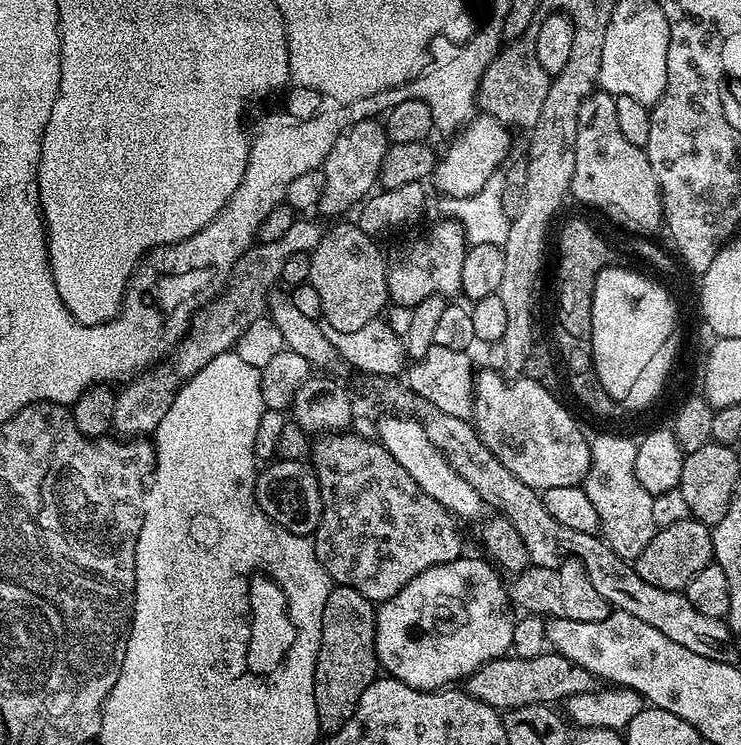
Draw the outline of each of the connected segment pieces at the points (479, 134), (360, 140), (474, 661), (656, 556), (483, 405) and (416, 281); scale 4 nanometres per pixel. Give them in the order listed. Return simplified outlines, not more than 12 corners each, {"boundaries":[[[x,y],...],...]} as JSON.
{"boundaries":[[[477,115],[434,173],[448,198],[479,197],[509,159],[509,129]],[[349,124],[325,158],[318,205],[332,218],[377,187],[390,141]],[[468,554],[376,608],[379,667],[435,692],[509,655],[501,573]],[[712,528],[657,530],[634,567],[642,582],[687,589],[713,560]],[[476,372],[471,423],[543,493],[583,485],[577,417],[536,380]],[[443,218],[388,264],[401,308],[461,295],[470,247]]]}

